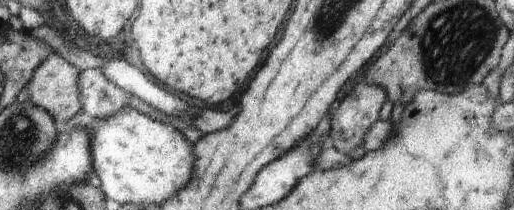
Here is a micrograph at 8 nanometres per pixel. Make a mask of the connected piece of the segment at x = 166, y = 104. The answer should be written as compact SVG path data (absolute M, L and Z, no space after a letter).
M122 55L121 58L111 61L107 59L106 64L103 64L99 71L119 89L139 97L159 110L164 110L167 115L177 116L187 110L194 114L196 110L175 95L161 89L151 79L147 79L141 70L129 64Z

